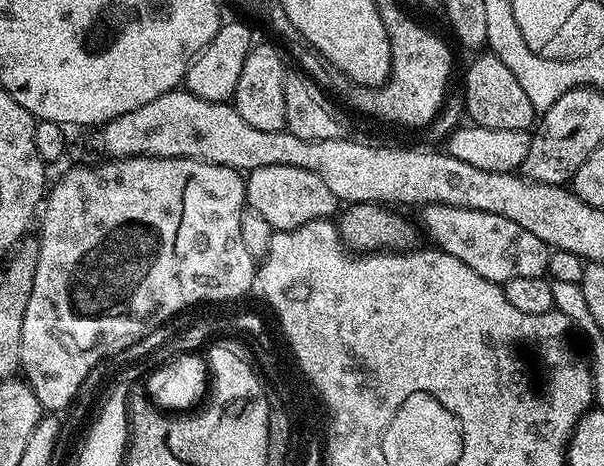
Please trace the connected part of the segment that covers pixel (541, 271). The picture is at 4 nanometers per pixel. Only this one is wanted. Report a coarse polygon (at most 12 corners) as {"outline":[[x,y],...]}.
{"outline":[[424,206],[431,243],[505,284],[546,274],[551,247],[505,216]]}

